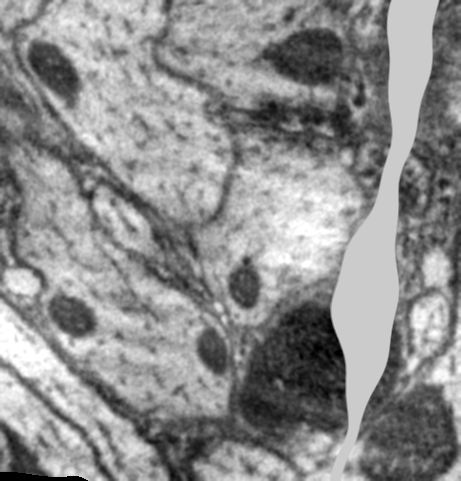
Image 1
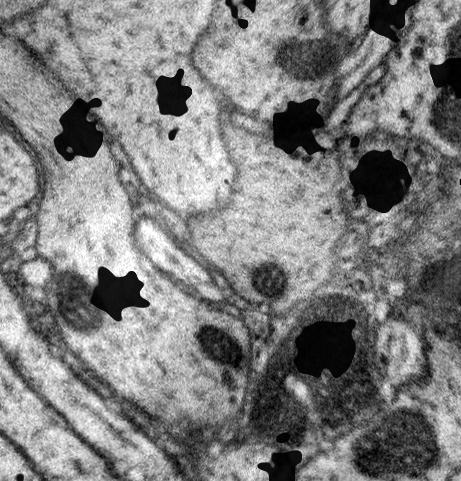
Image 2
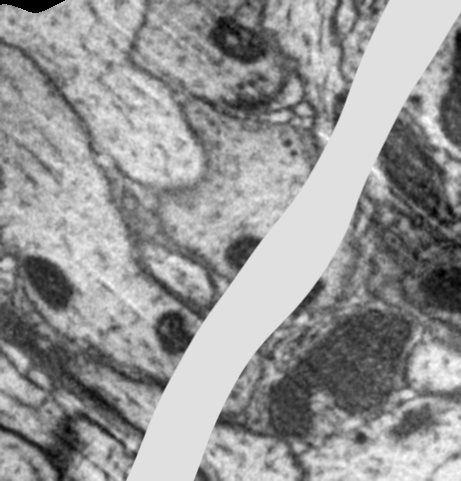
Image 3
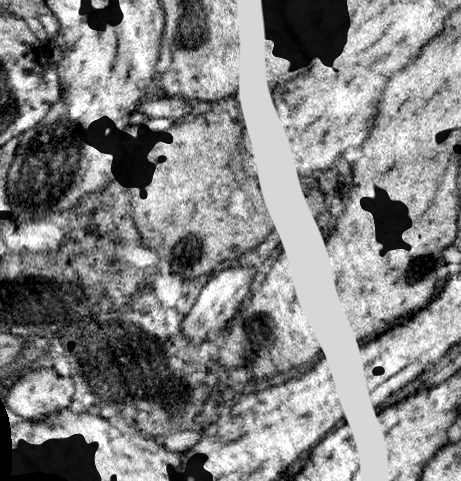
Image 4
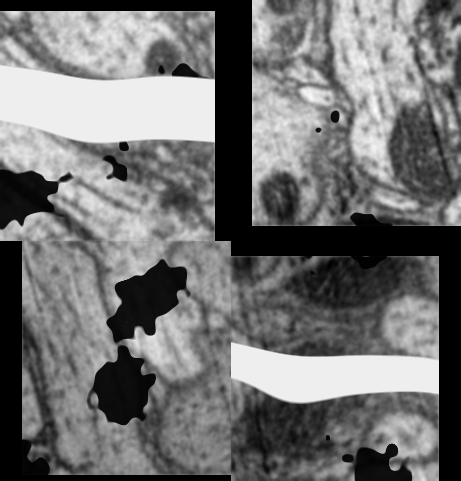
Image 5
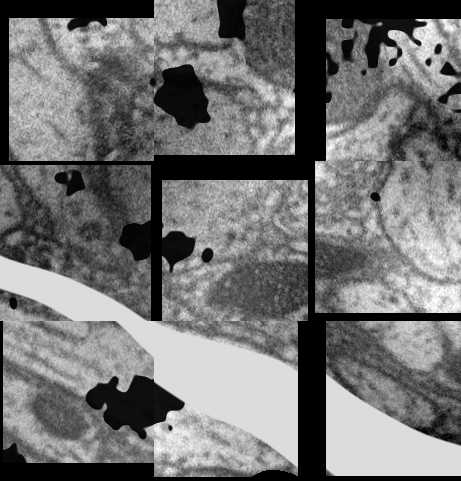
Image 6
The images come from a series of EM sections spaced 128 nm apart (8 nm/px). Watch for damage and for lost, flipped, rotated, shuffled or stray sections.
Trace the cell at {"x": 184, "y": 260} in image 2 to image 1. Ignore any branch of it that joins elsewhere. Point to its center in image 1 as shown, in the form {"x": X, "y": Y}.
{"x": 126, "y": 225}

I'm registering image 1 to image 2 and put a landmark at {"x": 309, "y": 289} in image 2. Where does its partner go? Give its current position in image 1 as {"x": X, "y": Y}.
{"x": 276, "y": 284}

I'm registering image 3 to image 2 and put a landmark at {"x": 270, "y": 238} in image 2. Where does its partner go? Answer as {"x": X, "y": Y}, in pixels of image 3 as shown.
{"x": 256, "y": 217}

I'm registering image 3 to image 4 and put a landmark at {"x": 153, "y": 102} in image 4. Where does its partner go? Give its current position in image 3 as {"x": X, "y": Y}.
{"x": 273, "y": 99}

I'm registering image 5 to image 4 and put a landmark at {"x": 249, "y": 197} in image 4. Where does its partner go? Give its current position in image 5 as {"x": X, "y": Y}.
{"x": 208, "y": 422}

